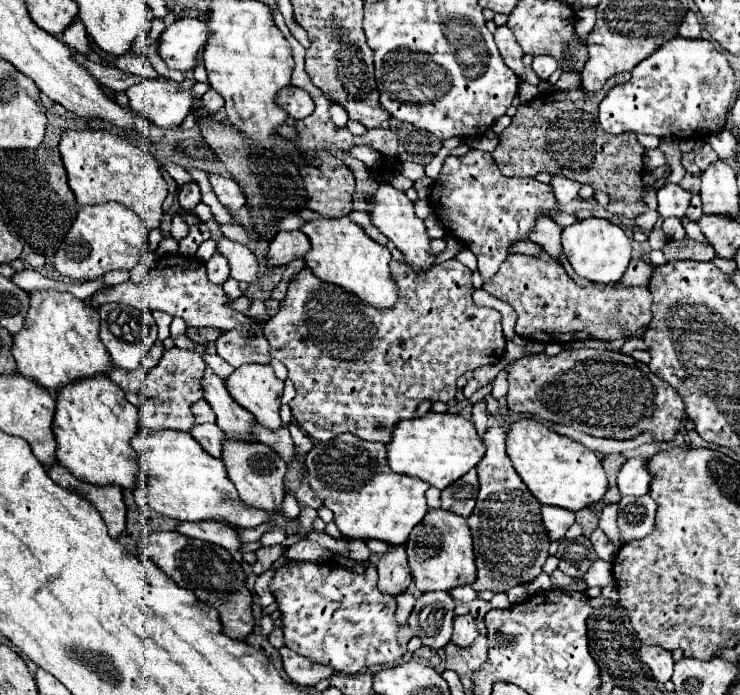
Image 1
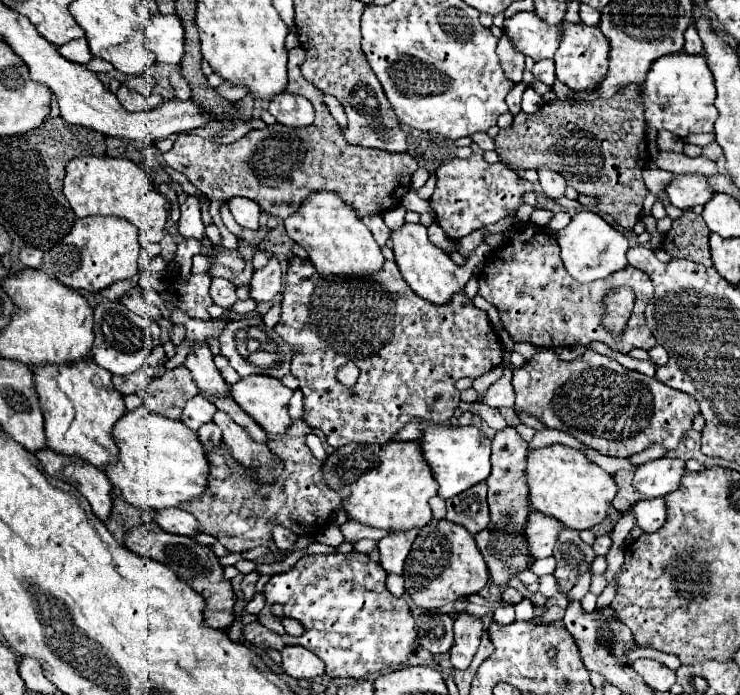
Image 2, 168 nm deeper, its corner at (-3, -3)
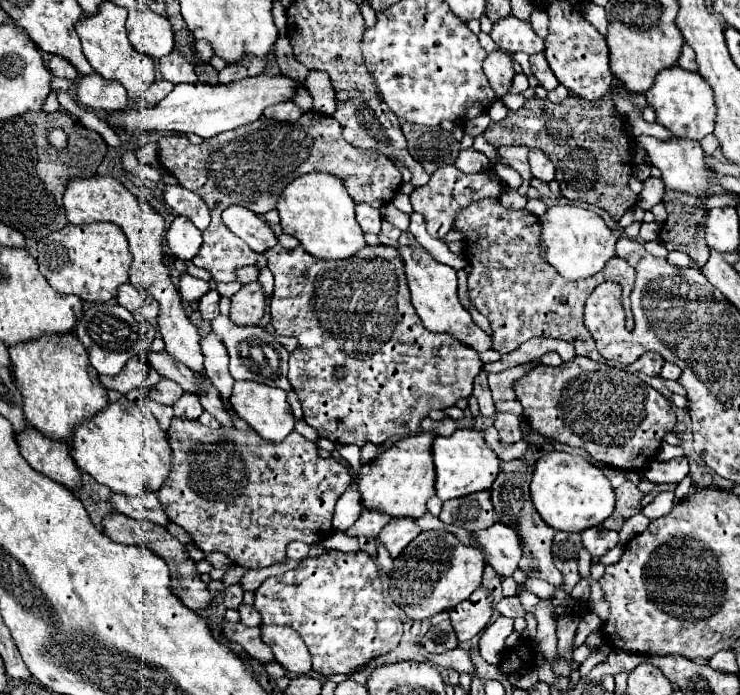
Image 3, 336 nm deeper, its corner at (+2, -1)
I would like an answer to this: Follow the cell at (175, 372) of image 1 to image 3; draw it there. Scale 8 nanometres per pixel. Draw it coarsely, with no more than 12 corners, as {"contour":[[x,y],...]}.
{"contour":[[161,379],[149,389],[149,397],[163,405],[173,405],[183,389]]}

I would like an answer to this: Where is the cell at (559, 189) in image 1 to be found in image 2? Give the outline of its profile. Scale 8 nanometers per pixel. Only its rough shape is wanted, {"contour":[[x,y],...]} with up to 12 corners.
{"contour":[[538,169],[540,185],[550,199],[564,197],[566,179],[552,169]]}

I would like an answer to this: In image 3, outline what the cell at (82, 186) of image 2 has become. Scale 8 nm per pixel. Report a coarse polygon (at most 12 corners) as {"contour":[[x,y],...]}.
{"contour":[[113,177],[71,179],[67,221],[113,223],[129,283],[159,303],[165,351],[205,373],[197,327],[163,263],[165,221]]}

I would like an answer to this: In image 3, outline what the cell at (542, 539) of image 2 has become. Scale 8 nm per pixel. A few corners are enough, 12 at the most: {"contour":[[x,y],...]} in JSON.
{"contour":[[509,525],[473,533],[485,563],[511,577],[521,541]]}

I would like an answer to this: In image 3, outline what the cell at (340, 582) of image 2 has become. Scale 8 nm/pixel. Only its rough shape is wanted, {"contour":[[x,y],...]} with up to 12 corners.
{"contour":[[329,551],[255,591],[321,677],[393,651],[399,615],[365,551]]}

